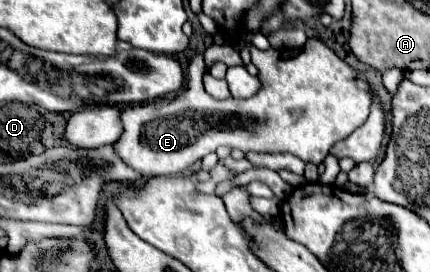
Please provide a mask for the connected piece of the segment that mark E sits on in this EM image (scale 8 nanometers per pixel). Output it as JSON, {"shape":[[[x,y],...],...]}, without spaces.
{"shape":[[[308,39],[308,43],[302,49],[296,51],[260,51],[254,45],[250,45],[252,63],[258,67],[258,77],[262,79],[262,89],[250,97],[250,99],[226,99],[216,101],[212,99],[202,85],[200,71],[192,69],[192,63],[202,63],[202,55],[194,55],[188,71],[186,71],[186,89],[182,95],[166,97],[156,103],[146,105],[134,105],[126,107],[120,113],[122,121],[122,135],[114,143],[116,155],[134,171],[138,171],[142,177],[154,177],[154,175],[176,175],[186,169],[190,169],[192,163],[200,161],[208,153],[216,151],[220,145],[230,145],[234,149],[242,151],[288,151],[296,157],[300,157],[304,163],[320,163],[330,147],[350,136],[368,118],[372,103],[371,89],[361,76],[348,67],[330,47],[326,47],[320,39]]]}

